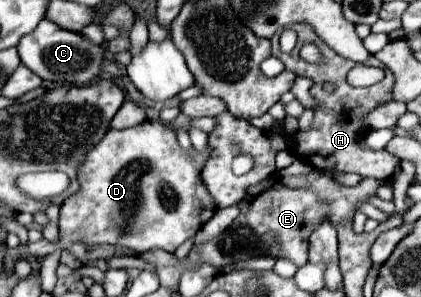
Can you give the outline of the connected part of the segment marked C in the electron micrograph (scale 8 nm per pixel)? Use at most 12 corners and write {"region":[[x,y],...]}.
{"region":[[49,20],[17,44],[21,62],[57,84],[101,76],[103,48]]}

